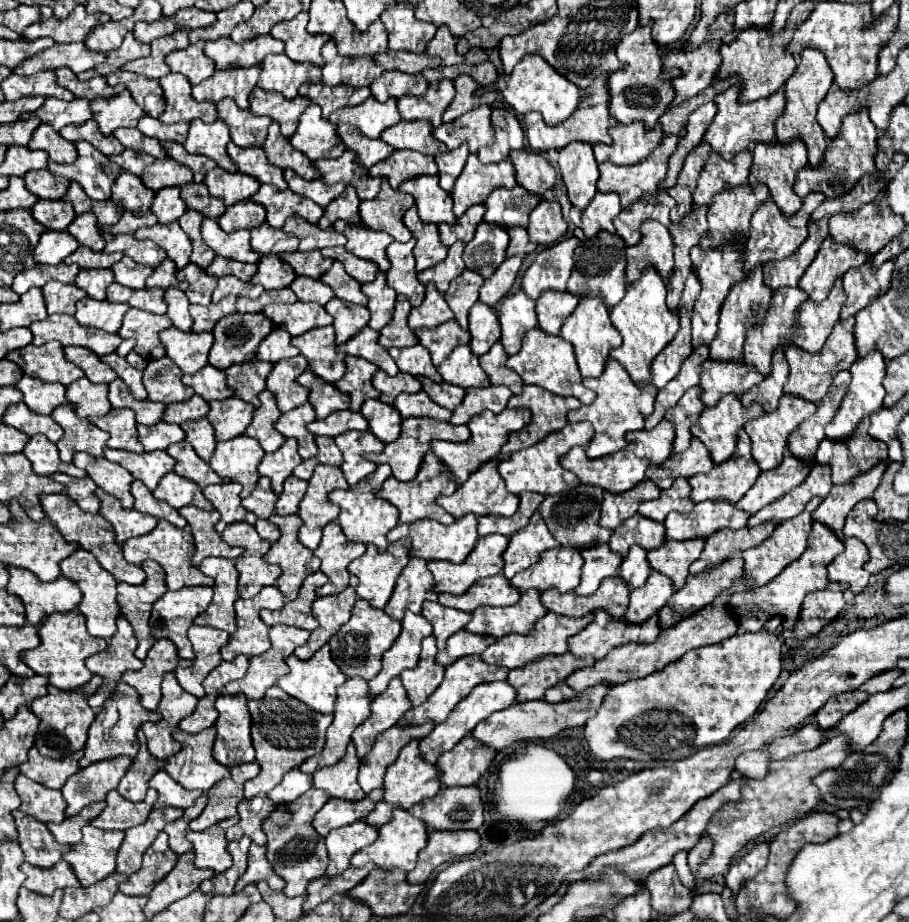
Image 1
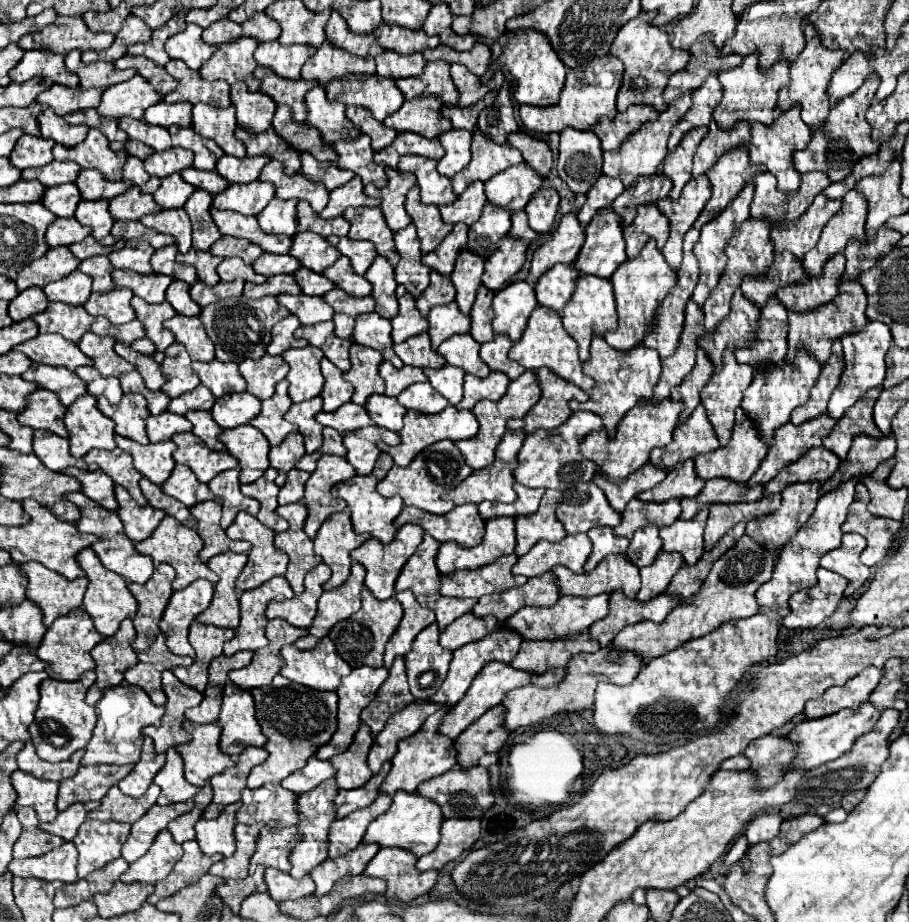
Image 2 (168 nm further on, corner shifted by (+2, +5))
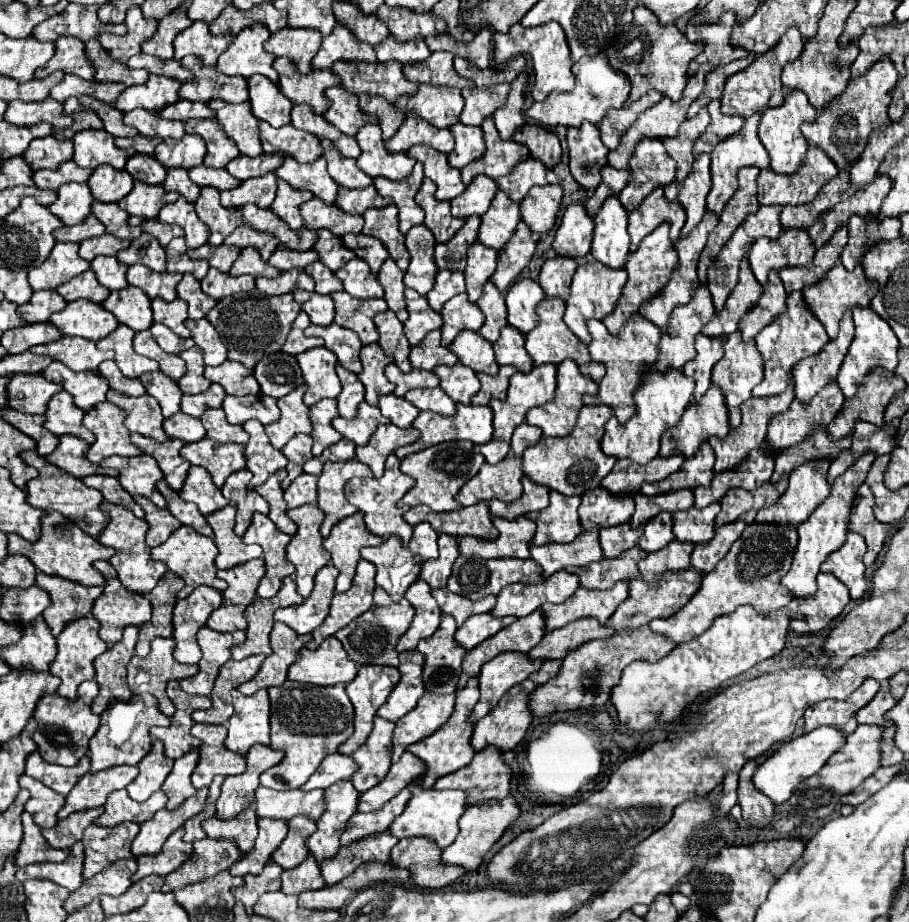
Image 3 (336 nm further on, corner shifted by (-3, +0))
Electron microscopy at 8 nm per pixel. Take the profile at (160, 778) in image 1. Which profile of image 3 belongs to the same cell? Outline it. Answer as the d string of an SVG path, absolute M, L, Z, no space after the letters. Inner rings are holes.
M193 749L175 761L173 771L163 783L163 791L168 797L167 810L177 809L183 801L187 801L191 795L197 793L197 789L191 785L191 773L197 765L197 757L199 753Z

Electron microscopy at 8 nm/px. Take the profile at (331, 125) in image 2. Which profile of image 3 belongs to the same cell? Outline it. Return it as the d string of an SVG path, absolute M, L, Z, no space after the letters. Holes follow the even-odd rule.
M335 85L325 91L325 97L329 99L329 109L323 113L325 121L329 121L333 127L337 127L345 135L355 135L361 127L375 123L371 115L365 115L357 107L357 97L347 93L343 87Z

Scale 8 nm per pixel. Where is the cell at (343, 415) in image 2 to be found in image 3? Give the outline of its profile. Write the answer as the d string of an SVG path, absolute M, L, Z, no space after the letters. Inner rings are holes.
M365 401L359 405L359 411L353 419L343 419L343 417L333 419L333 427L345 439L355 441L357 445L365 445L373 435L373 431L385 423L389 423L389 419L385 419L377 407L371 407Z

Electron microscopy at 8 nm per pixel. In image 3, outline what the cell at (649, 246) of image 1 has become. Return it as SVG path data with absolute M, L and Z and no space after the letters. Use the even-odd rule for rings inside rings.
M655 189L639 209L629 215L629 235L631 235L631 251L637 251L639 243L653 233L661 223L671 225L671 241L679 239L679 231L685 225L685 211L679 203L669 203L663 197L663 189Z

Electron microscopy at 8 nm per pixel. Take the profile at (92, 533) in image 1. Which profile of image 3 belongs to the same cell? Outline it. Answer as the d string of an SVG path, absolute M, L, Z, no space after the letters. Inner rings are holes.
M103 501L101 503L101 509L107 511L109 517L111 517L111 521L107 523L107 527L99 535L99 543L101 545L107 545L107 547L113 547L115 549L115 555L109 559L109 563L117 569L117 577L121 579L121 583L125 587L129 587L135 593L147 593L167 573L165 563L153 561L151 559L151 553L149 553L149 547L145 545L145 533L149 529L149 525L143 519L137 519L125 507L117 507L117 505L111 505L111 503Z

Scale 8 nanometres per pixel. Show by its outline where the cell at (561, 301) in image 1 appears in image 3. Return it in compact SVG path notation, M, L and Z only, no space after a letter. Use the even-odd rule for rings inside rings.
M553 257L547 259L541 267L539 273L539 285L545 291L547 299L569 299L569 285L573 279L573 273L577 271L577 267L581 265L581 261L577 259L565 259L565 257Z

